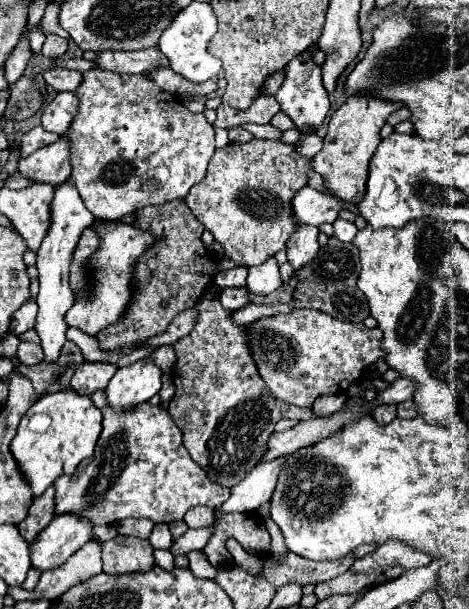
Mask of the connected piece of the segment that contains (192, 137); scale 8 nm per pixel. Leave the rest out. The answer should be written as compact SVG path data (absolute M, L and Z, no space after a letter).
M93 68L83 72L83 82L75 94L79 108L63 138L69 142L71 152L71 180L95 218L119 220L145 206L183 200L191 186L205 178L207 164L215 152L213 126L203 114L189 112L177 96L163 92L149 74L115 74Z

